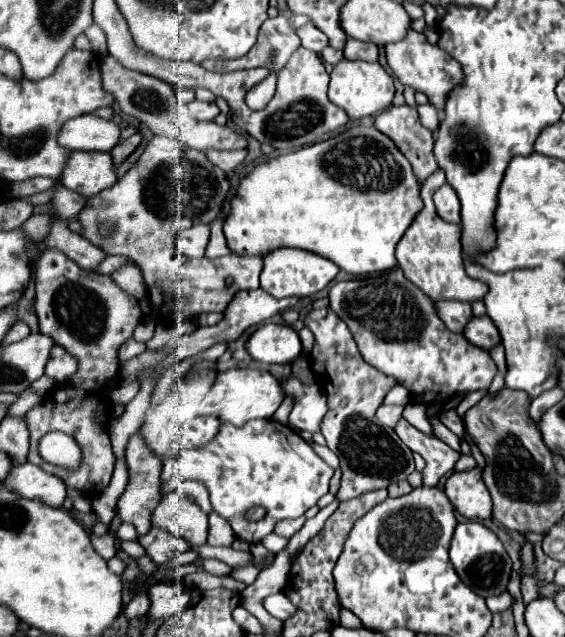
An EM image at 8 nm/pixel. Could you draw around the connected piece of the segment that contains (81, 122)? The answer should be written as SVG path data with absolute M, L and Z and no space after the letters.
M80 115L68 119L58 131L58 143L70 151L110 151L120 137L114 121L96 115Z

